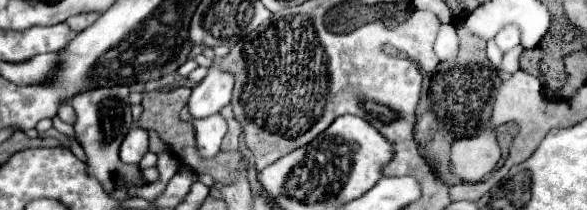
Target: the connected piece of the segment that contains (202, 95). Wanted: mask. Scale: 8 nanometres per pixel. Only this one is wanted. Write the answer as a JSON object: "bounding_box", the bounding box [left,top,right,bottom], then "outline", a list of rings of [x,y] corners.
{"bounding_box":[189,65,231,119],"outline":[[[211,65],[207,77],[193,89],[189,97],[189,115],[193,119],[205,119],[215,113],[221,113],[221,109],[231,101],[231,89],[231,75]]]}

